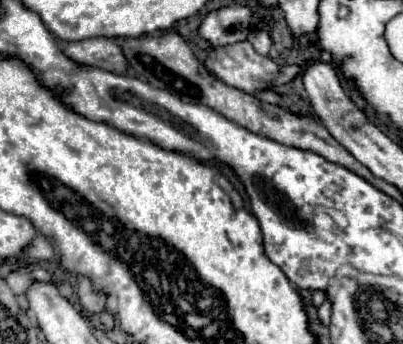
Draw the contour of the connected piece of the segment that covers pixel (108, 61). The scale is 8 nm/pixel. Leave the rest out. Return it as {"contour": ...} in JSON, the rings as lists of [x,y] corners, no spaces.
{"contour":[[[87,38],[81,42],[69,42],[63,52],[79,64],[99,66],[115,74],[127,72],[127,60],[121,52],[121,46],[109,38]]]}

